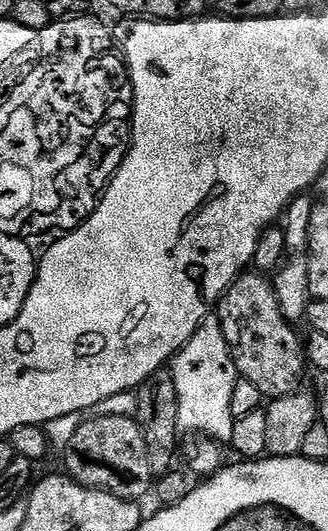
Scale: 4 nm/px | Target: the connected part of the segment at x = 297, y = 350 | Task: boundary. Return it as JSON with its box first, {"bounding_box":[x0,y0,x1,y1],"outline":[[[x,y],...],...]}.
{"bounding_box":[216,274,308,401],"outline":[[[243,274],[234,281],[232,287],[218,301],[216,315],[224,330],[224,338],[228,338],[228,346],[239,377],[252,382],[252,386],[256,386],[256,390],[260,390],[260,394],[267,401],[279,400],[285,396],[294,395],[303,387],[302,375],[308,372],[304,344],[300,336],[298,340],[297,334],[294,333],[295,325],[287,320],[284,314],[282,301],[275,285],[271,281],[269,284],[266,281],[269,279],[265,275],[250,275]]]}

